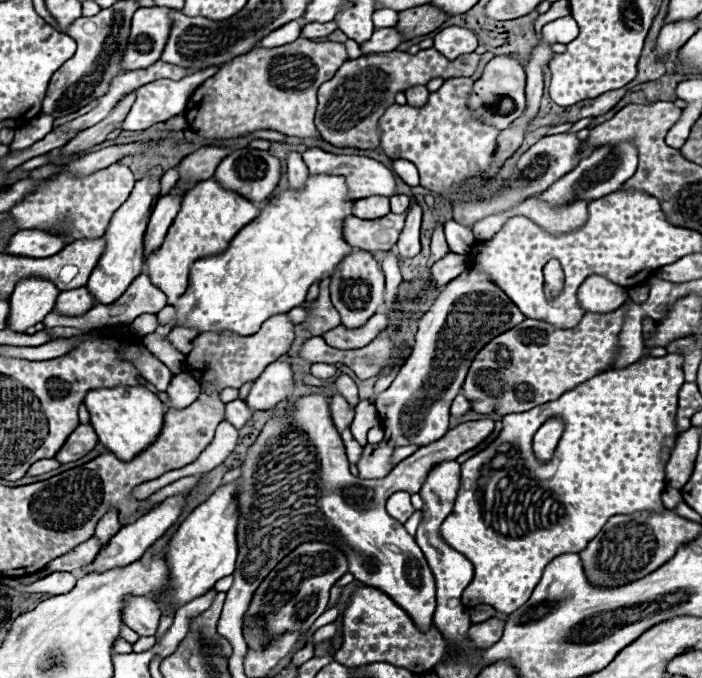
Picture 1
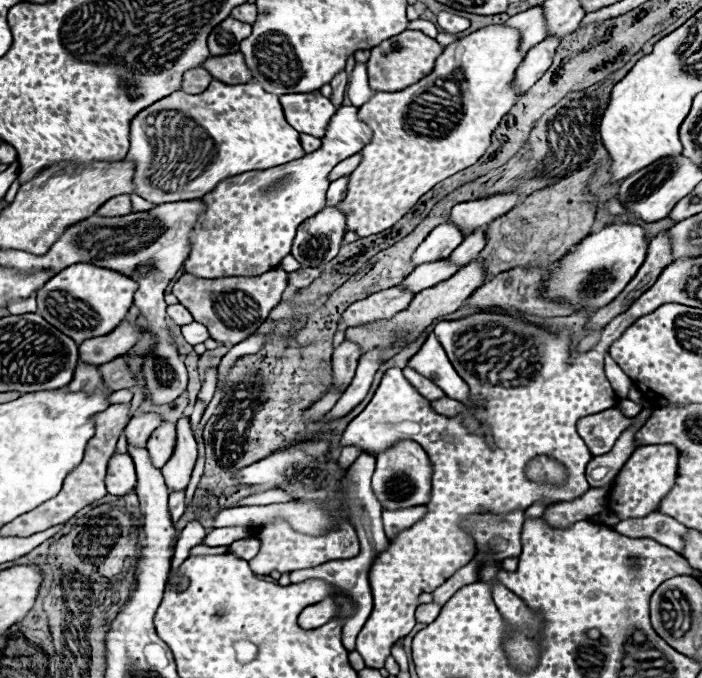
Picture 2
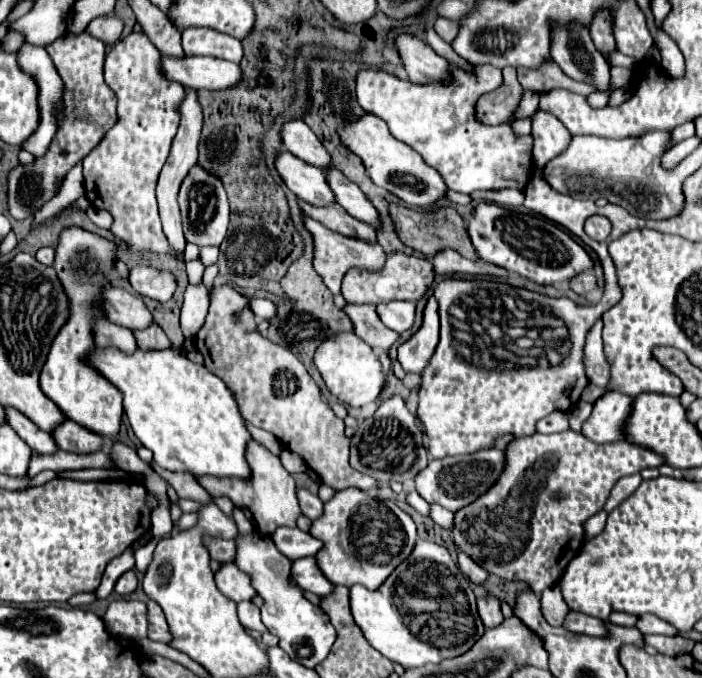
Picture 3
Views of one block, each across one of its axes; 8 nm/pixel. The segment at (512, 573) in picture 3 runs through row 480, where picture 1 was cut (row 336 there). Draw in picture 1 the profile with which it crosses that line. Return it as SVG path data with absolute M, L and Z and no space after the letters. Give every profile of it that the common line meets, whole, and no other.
M626 304L610 314L586 312L576 328L558 330L542 320L524 320L516 328L502 332L482 348L462 384L464 396L478 414L514 414L546 404L562 396L572 384L582 384L610 368L618 352L618 334L622 330Z

